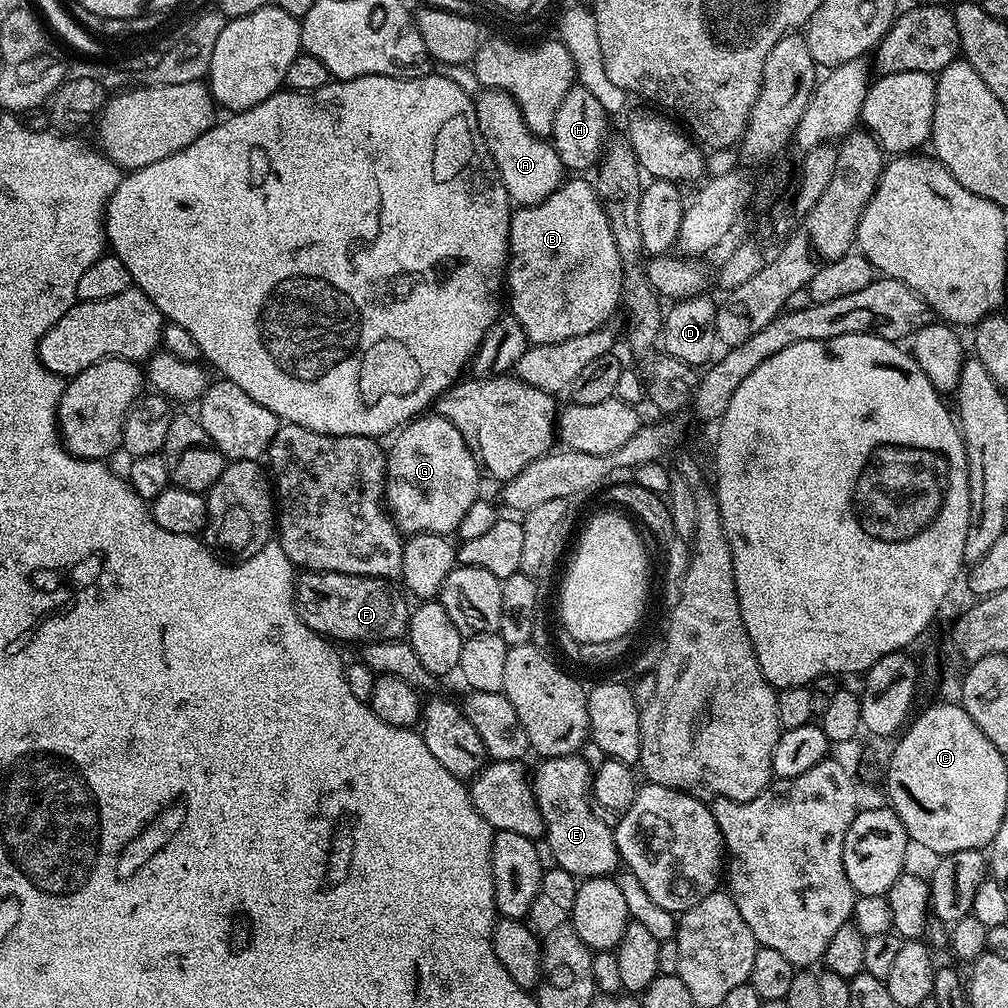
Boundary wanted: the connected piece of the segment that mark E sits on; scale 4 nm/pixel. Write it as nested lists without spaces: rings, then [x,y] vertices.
[[[579,754],[550,756],[539,763],[530,779],[544,823],[543,839],[548,840],[548,848],[556,859],[553,860],[555,867],[577,878],[615,873],[615,868],[619,869],[622,864],[620,852],[616,849],[616,837],[613,829],[609,825],[607,828],[596,817],[597,809],[590,803],[592,767]]]

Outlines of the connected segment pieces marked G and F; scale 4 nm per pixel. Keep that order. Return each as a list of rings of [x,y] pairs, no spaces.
[[[421,414],[415,420],[404,425],[395,433],[392,448],[387,449],[388,473],[384,476],[384,499],[387,511],[401,533],[413,536],[419,532],[429,532],[439,536],[455,533],[462,522],[466,510],[481,495],[480,476],[482,469],[477,464],[470,446],[458,434],[458,426],[446,418],[435,414]]]
[[[304,570],[296,582],[296,612],[310,630],[336,642],[354,640],[363,646],[403,640],[408,635],[410,604],[404,601],[405,593],[397,588],[387,580],[369,576]]]

